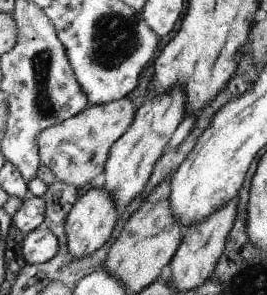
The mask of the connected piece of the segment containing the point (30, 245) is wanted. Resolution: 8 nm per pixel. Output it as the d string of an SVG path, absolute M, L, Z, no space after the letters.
M34 229L23 237L21 255L26 264L42 264L57 251L57 240L47 229Z

